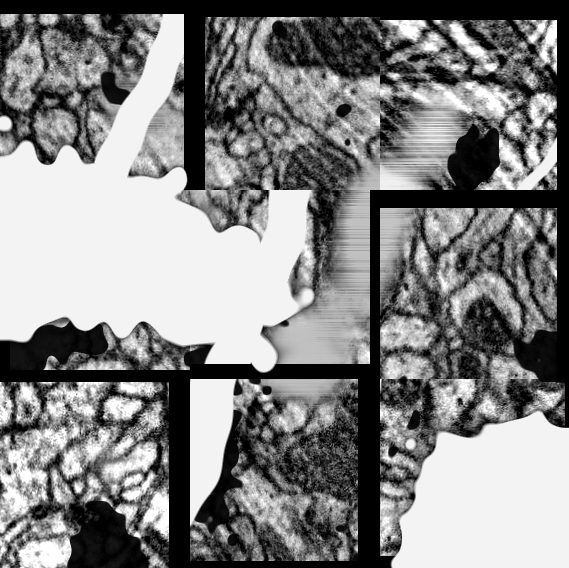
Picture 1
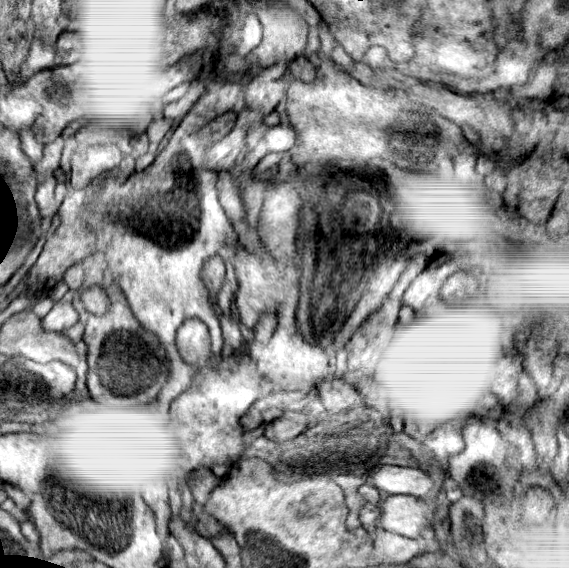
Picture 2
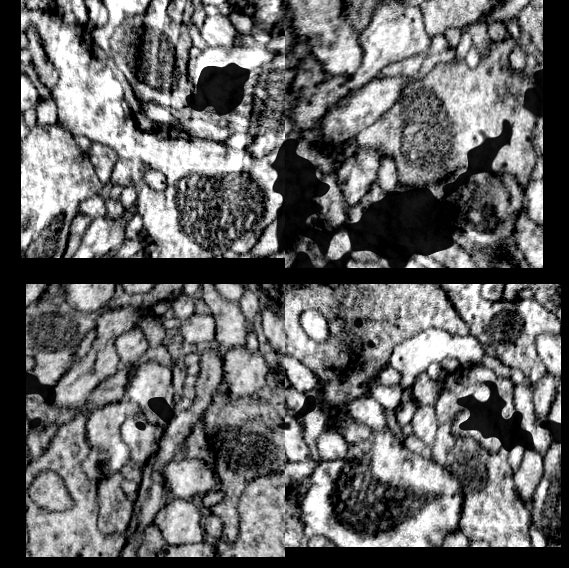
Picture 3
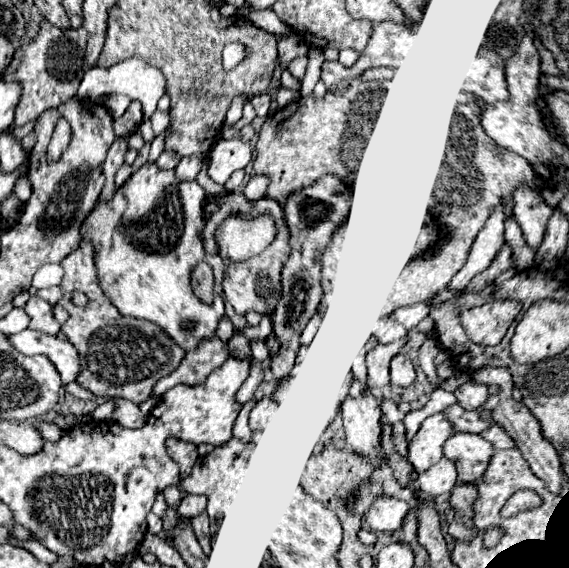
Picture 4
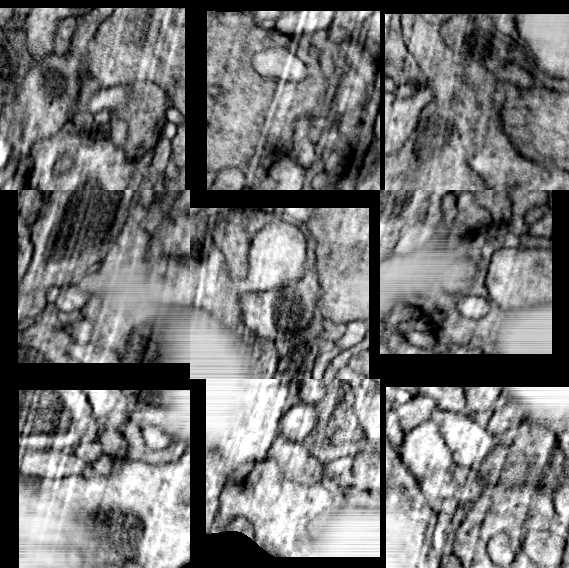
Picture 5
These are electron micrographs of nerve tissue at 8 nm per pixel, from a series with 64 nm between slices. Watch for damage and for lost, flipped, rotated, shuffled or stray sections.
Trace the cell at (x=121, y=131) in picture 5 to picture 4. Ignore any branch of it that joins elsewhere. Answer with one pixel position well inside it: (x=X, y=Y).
(x=116, y=105)

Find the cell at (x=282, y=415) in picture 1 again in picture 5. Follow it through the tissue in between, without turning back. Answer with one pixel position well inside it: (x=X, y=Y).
(x=298, y=423)

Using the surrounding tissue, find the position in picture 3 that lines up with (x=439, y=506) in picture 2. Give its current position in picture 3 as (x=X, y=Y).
(x=141, y=504)

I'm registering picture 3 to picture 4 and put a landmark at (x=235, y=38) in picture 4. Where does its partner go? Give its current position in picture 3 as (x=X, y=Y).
(x=305, y=301)

